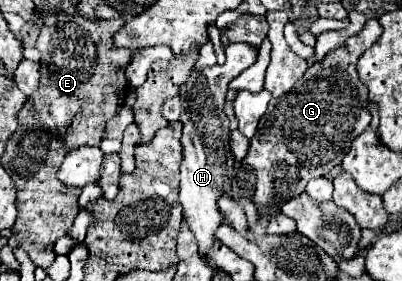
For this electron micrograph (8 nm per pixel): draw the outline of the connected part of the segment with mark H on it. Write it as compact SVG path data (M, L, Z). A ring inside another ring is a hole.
M231 44L225 50L226 61L223 66L215 64L209 68L191 70L185 84L179 88L181 96L181 146L183 146L183 162L179 174L179 202L183 206L183 214L187 218L189 228L193 230L201 256L215 242L215 230L219 228L221 216L217 208L217 198L231 190L233 176L233 154L229 150L229 118L223 112L227 86L233 78L237 78L245 68L249 68L257 60L257 52L249 44Z

